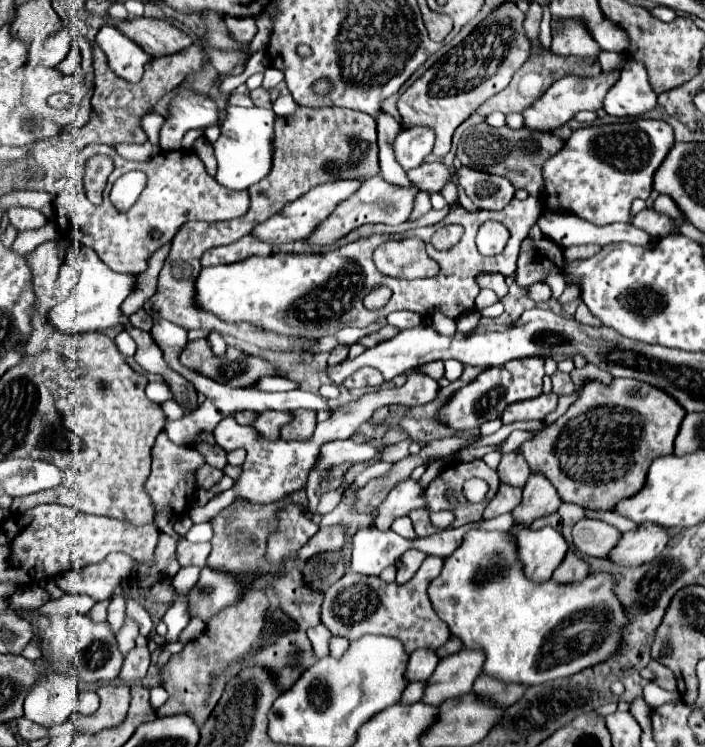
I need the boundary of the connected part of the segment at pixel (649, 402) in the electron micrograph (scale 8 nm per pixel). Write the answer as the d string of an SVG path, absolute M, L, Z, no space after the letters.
M614 379L614 385L610 387L602 383L586 383L580 397L568 407L568 411L546 429L536 431L534 439L524 443L520 451L532 471L546 473L558 489L562 501L596 511L610 511L622 499L634 497L644 487L648 467L656 457L674 451L674 439L684 415L686 413L674 405L672 397L666 397L666 393L654 389L652 385L648 387L630 379Z

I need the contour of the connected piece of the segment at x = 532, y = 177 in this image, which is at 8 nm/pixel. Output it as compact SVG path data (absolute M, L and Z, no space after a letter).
M480 123L468 131L464 131L456 157L462 161L464 167L472 169L482 169L484 173L490 175L502 175L510 179L510 183L516 189L526 189L532 197L538 197L542 191L542 165L548 157L558 153L562 149L564 141L556 137L554 133L542 133L542 131L532 131L532 129L510 129L510 127L500 127L494 129L488 123Z

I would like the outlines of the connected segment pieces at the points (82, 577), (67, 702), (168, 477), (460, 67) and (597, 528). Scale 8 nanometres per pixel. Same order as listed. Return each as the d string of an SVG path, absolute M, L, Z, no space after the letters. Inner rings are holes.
M110 553L104 561L96 565L86 565L78 571L70 569L56 577L56 585L64 593L72 595L88 595L94 601L110 599L110 593L116 585L124 583L134 569L134 559L126 557L124 553Z
M46 673L32 685L24 715L44 727L64 723L78 709L78 675L76 673Z
M160 435L154 443L154 453L152 453L152 473L146 481L146 491L150 493L154 507L162 509L164 505L170 507L176 515L180 515L182 511L186 511L192 503L194 503L194 491L196 491L196 479L194 479L194 469L202 465L202 457L198 457L198 453L194 453L192 449L186 447L176 447L166 435ZM174 459L184 459L184 467L176 469Z
M506 1L400 95L398 111L402 115L402 123L406 127L428 125L436 129L434 155L444 157L450 151L450 141L456 127L466 121L486 99L508 87L510 79L528 57L530 39L524 31L524 13L514 1Z
M582 519L572 529L574 547L586 555L606 559L620 539L620 531L606 521Z

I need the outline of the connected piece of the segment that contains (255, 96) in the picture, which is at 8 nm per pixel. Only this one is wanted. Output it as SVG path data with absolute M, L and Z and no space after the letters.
M258 87L258 89L254 89L254 91L250 91L250 97L252 97L252 101L254 101L254 105L258 105L258 107L272 107L272 101L270 101L270 93L264 89L264 87Z

